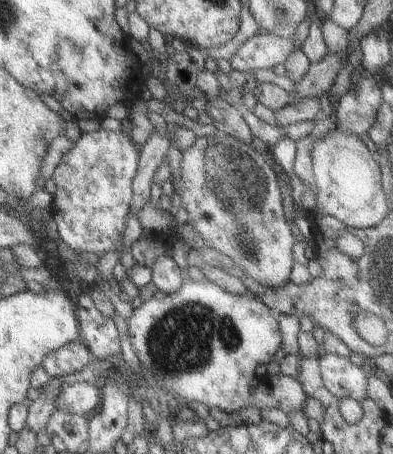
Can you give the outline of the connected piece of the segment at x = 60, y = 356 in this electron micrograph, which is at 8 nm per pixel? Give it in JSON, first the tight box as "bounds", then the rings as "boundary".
{"bounds":[41,337,90,376],"boundary":[[[76,337],[45,355],[41,361],[44,371],[51,376],[62,376],[81,370],[90,361],[87,347]]]}

